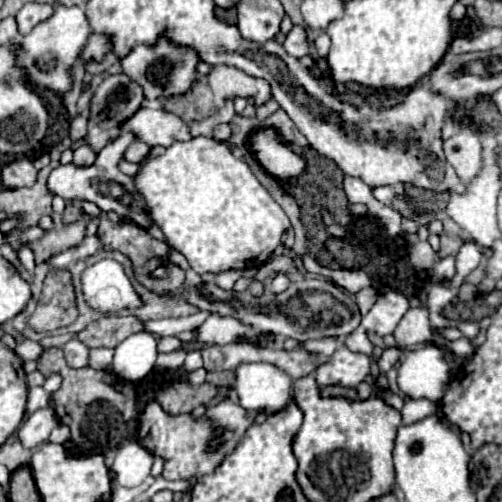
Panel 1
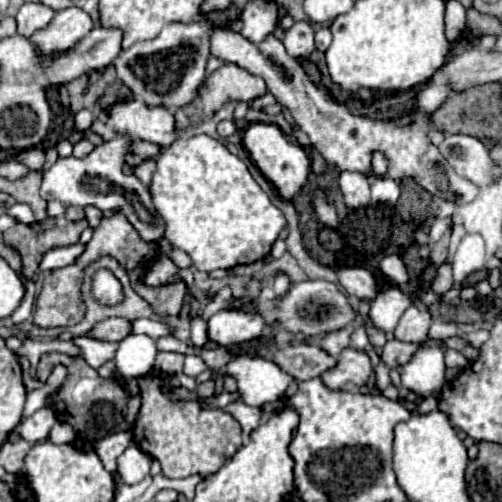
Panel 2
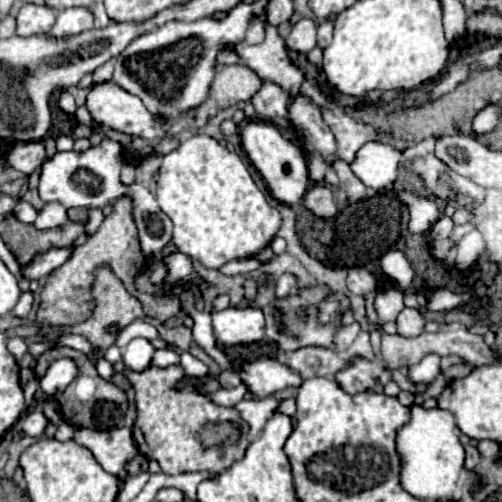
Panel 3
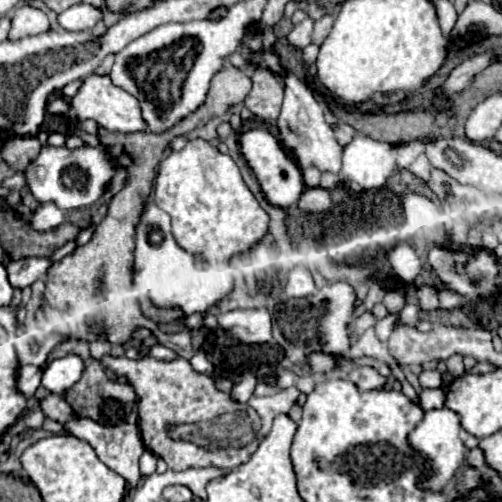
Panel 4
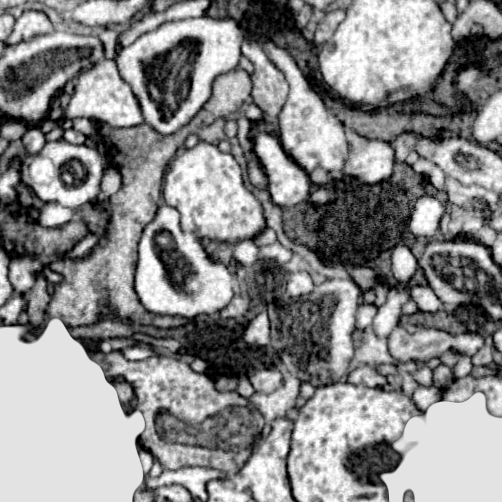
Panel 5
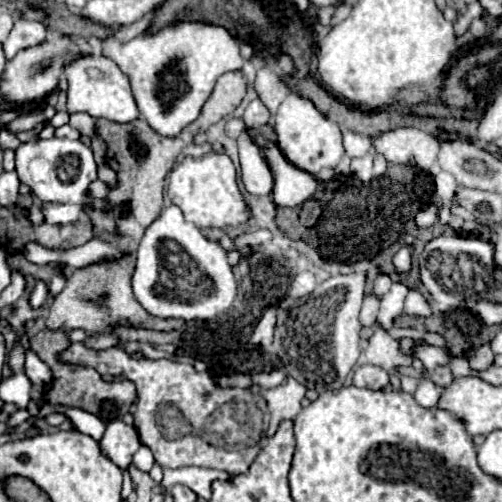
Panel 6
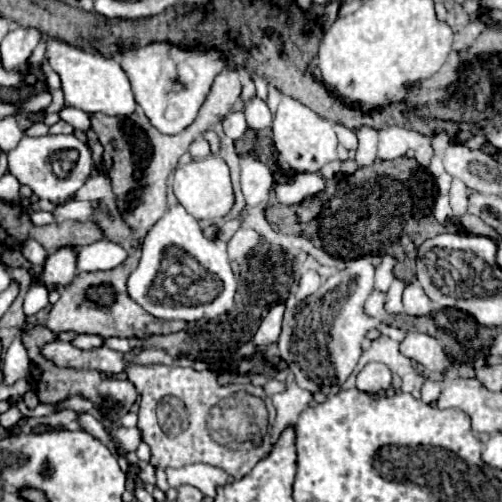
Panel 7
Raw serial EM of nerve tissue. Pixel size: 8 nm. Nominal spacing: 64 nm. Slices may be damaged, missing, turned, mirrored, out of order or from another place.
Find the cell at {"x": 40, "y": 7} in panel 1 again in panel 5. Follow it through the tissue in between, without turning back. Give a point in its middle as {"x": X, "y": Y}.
{"x": 30, "y": 24}

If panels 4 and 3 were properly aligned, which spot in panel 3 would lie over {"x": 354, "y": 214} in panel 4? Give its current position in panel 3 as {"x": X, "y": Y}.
{"x": 359, "y": 212}

